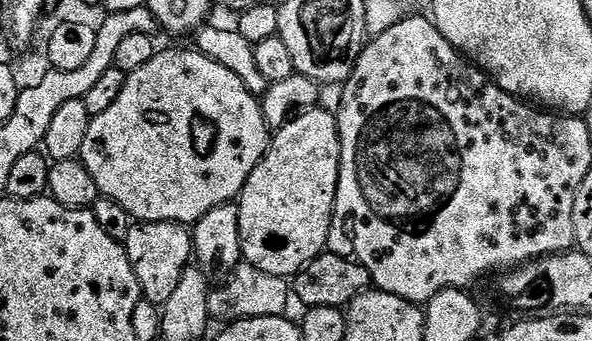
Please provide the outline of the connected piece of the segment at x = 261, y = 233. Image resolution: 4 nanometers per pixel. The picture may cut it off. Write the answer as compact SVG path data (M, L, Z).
M307 109L293 116L280 130L273 132L270 148L256 169L252 169L242 194L236 200L243 260L264 273L293 277L301 267L327 250L326 242L338 192L342 146L337 114L333 110L322 110Z

